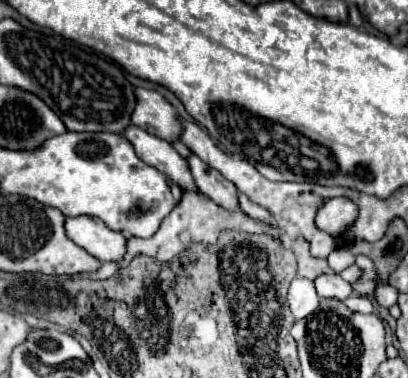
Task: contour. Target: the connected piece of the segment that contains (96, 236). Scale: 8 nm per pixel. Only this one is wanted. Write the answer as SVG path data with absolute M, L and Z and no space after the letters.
M66 218L64 230L72 242L82 246L88 254L92 254L98 260L112 262L124 258L126 238L122 236L122 232L106 228L98 218Z

